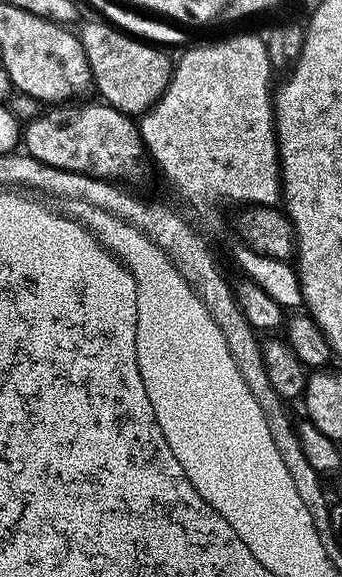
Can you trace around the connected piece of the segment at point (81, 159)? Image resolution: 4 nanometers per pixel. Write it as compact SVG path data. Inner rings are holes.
M83 103L52 108L48 117L39 117L31 126L27 125L21 142L26 156L54 169L80 173L99 181L127 183L123 181L141 176L145 146L136 122L106 103L79 104Z

